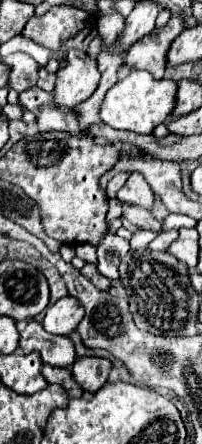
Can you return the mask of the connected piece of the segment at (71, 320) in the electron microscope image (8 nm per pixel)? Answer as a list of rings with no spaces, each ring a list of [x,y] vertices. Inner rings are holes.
[[[66,296],[66,298],[60,298],[54,306],[46,308],[42,326],[50,334],[68,336],[70,332],[76,330],[82,318],[84,318],[84,308],[80,306],[80,302],[72,296]]]

